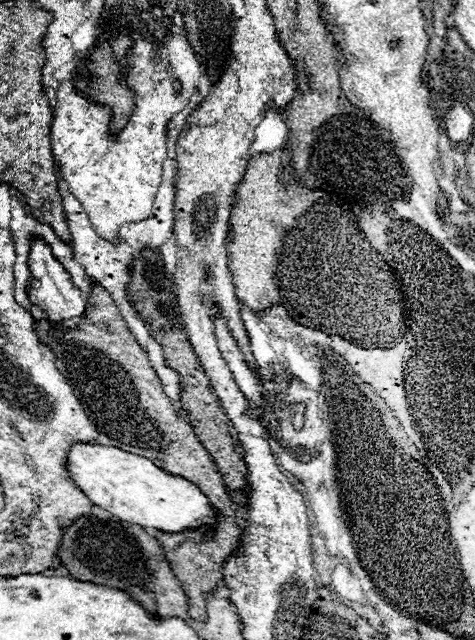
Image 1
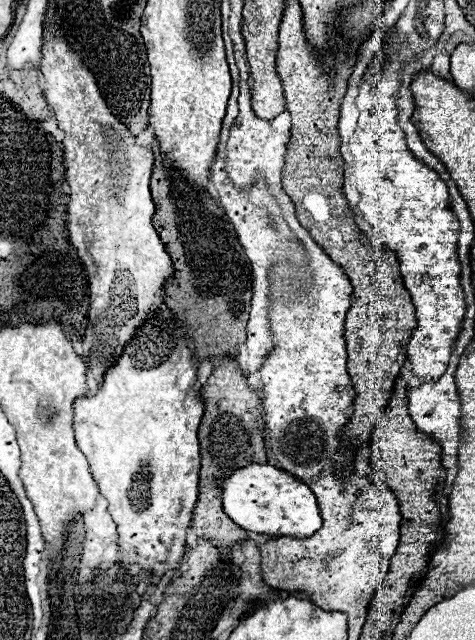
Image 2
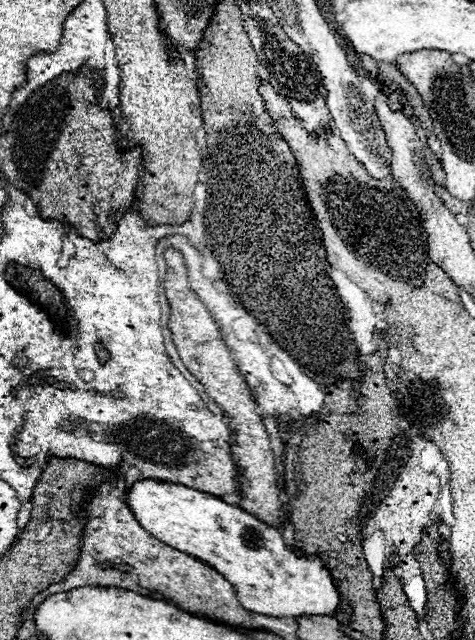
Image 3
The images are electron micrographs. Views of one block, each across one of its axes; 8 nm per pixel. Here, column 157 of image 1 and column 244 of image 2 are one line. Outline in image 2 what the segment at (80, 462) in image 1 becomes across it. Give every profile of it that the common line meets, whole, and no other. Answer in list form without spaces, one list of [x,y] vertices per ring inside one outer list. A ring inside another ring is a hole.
[[[248,464],[224,478],[222,486],[224,512],[244,530],[268,536],[304,538],[322,524],[320,510],[312,490],[292,474],[270,464]]]

